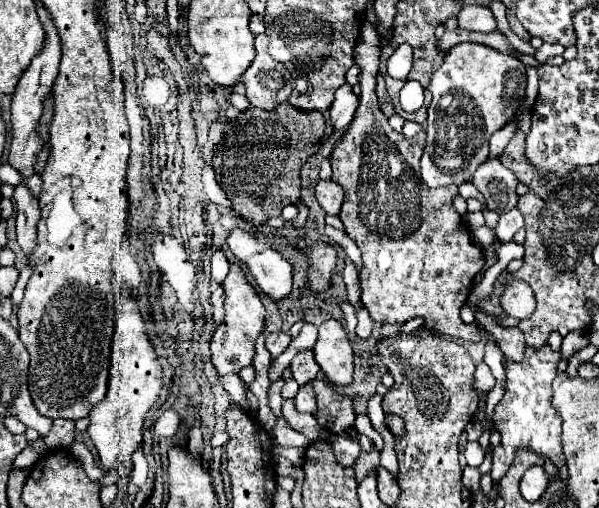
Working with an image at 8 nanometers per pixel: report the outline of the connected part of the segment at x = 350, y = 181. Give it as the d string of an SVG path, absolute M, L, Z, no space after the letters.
M364 21L362 23L362 29L360 29L360 37L358 37L358 45L354 47L354 61L356 65L360 67L360 107L356 109L356 117L354 121L350 123L348 131L338 139L338 143L334 145L334 151L330 155L330 161L332 161L332 179L336 183L342 185L344 189L344 203L342 203L342 211L340 211L340 219L344 223L344 229L346 233L356 241L360 253L362 253L362 267L358 269L360 273L360 289L362 289L362 305L370 311L370 317L376 321L376 323L396 323L396 321L408 321L416 315L424 317L426 319L426 327L432 327L436 329L438 333L444 333L448 337L456 337L456 339L472 339L476 341L480 337L476 325L466 325L462 319L460 319L460 309L462 305L466 303L468 299L468 293L472 289L472 279L476 277L476 273L484 267L484 251L478 249L478 245L472 241L472 235L470 235L470 229L466 229L466 225L462 223L462 217L456 213L454 209L454 197L458 195L458 187L456 185L450 185L450 187L438 187L438 189L428 189L426 183L422 181L418 169L420 169L420 157L422 157L422 149L426 147L426 133L420 131L418 135L414 135L412 139L406 139L402 133L396 133L390 123L388 123L388 117L380 111L378 107L378 97L376 97L376 75L378 75L378 65L380 65L380 37L378 37L378 31L376 27L370 23L370 21Z

